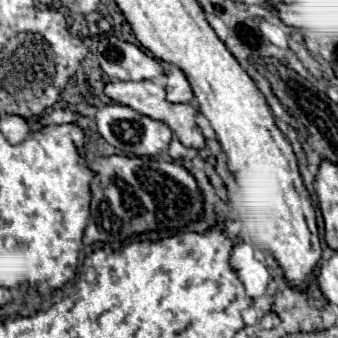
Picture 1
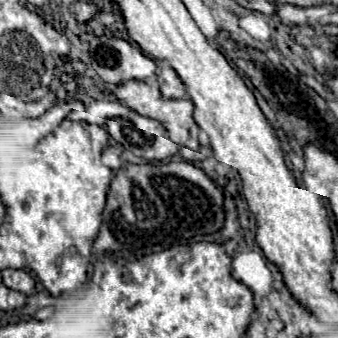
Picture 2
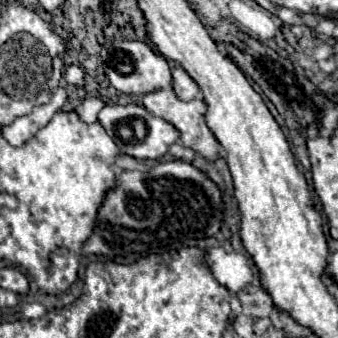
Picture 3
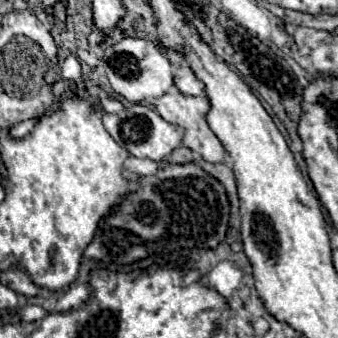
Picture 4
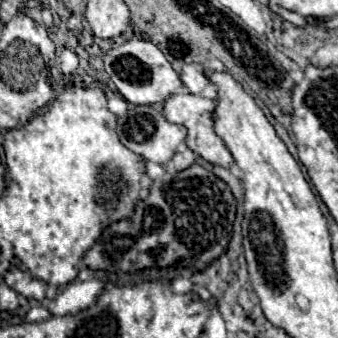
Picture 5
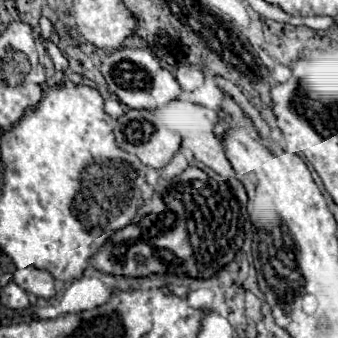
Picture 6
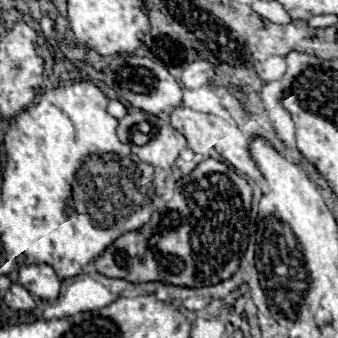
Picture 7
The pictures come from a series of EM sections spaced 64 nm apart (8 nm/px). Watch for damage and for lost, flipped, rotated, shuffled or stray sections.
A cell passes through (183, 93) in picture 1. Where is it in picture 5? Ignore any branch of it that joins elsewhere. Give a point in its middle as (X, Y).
(192, 76)

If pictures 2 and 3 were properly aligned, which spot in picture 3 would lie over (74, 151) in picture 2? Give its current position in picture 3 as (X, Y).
(64, 149)

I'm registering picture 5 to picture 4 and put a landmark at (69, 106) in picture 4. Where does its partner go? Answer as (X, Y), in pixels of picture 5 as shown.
(69, 106)

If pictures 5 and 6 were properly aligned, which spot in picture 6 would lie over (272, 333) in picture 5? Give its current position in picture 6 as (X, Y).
(279, 330)

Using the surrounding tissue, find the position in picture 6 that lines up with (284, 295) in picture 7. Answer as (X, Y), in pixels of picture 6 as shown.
(283, 297)

